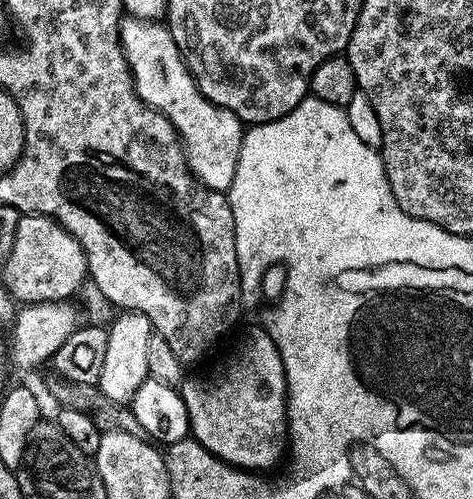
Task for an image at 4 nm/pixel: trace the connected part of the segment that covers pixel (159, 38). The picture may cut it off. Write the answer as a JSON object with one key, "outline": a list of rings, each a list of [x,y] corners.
{"outline":[[[124,17],[119,41],[123,43],[139,99],[160,110],[174,124],[192,174],[210,190],[230,191],[243,143],[244,123],[233,112],[215,106],[201,93],[195,75],[188,70],[184,55],[166,25],[146,18]]]}

